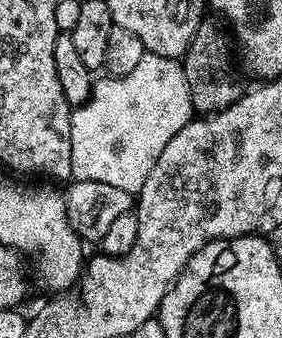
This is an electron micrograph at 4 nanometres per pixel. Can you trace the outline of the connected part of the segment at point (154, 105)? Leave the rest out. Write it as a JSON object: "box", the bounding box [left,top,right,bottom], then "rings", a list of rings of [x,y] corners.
{"box":[70,53,194,194],"rings":[[[144,53],[142,60],[126,76],[104,76],[92,87],[92,95],[86,104],[75,107],[70,120],[70,160],[72,178],[75,181],[93,180],[113,185],[131,194],[138,194],[154,168],[162,148],[182,132],[185,124],[192,121],[194,111],[190,84],[186,80],[183,65],[175,58]]]}

